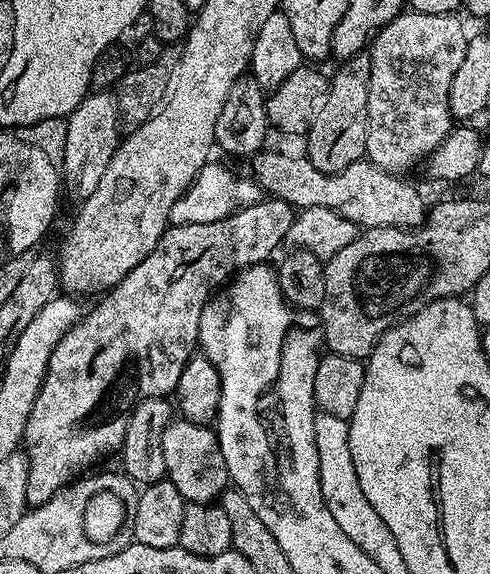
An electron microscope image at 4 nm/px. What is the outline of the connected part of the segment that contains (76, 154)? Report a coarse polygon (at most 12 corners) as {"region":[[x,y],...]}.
{"region":[[92,92],[67,119],[63,189],[85,202],[122,141],[120,111]]}

